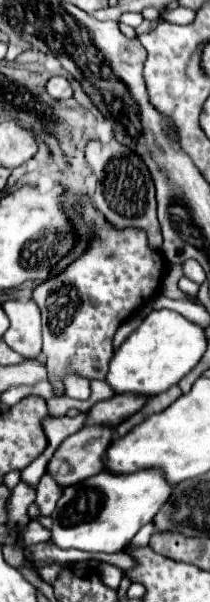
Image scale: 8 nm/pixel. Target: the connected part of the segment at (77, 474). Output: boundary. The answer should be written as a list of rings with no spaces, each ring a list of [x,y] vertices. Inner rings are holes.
[[[83,426],[79,432],[71,434],[69,438],[65,438],[61,442],[53,460],[47,466],[47,472],[63,488],[77,484],[77,482],[81,482],[105,468],[105,452],[107,452],[111,440],[113,440],[113,428],[109,428],[109,426]]]

